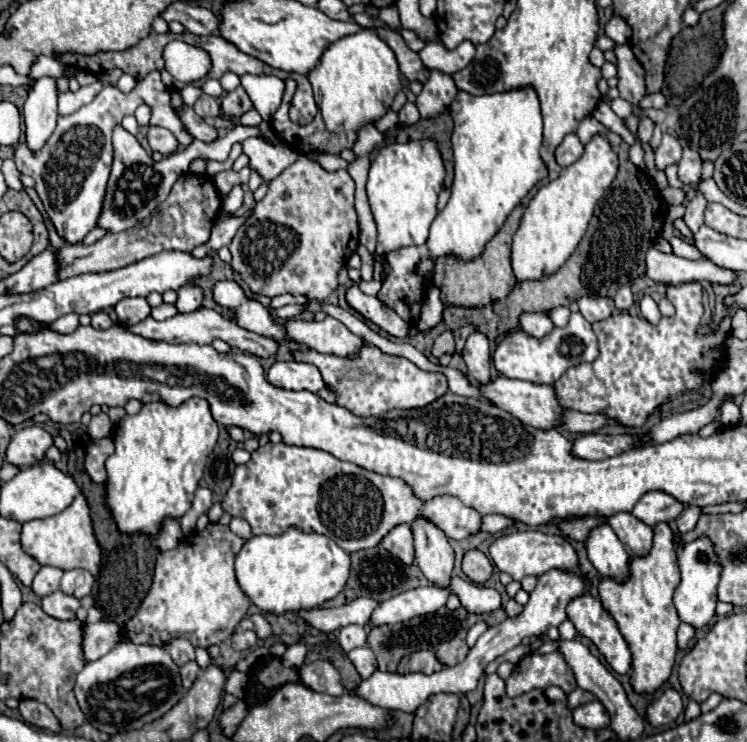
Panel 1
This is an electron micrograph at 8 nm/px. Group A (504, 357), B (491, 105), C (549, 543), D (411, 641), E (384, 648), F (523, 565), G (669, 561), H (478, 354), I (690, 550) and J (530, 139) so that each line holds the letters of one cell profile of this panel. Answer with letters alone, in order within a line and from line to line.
A
B J
C F
D E
G
H
I

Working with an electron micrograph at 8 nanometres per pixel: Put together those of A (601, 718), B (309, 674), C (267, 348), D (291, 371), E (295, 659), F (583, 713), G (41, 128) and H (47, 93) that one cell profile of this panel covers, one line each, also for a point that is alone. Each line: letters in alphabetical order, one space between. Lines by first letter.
A F
B
C
D
E
G H

